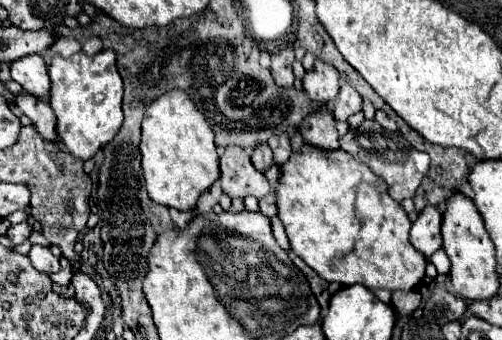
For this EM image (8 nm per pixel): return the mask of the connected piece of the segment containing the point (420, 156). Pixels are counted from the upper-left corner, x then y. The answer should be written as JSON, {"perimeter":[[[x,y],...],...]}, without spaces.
{"perimeter":[[[375,119],[373,121],[363,121],[357,129],[349,129],[341,137],[341,149],[353,155],[359,163],[365,163],[375,175],[379,175],[387,183],[387,193],[395,201],[403,201],[407,197],[413,197],[417,187],[421,185],[423,177],[429,171],[429,155],[415,151],[407,139],[401,137],[399,131],[387,131],[383,129]]]}

